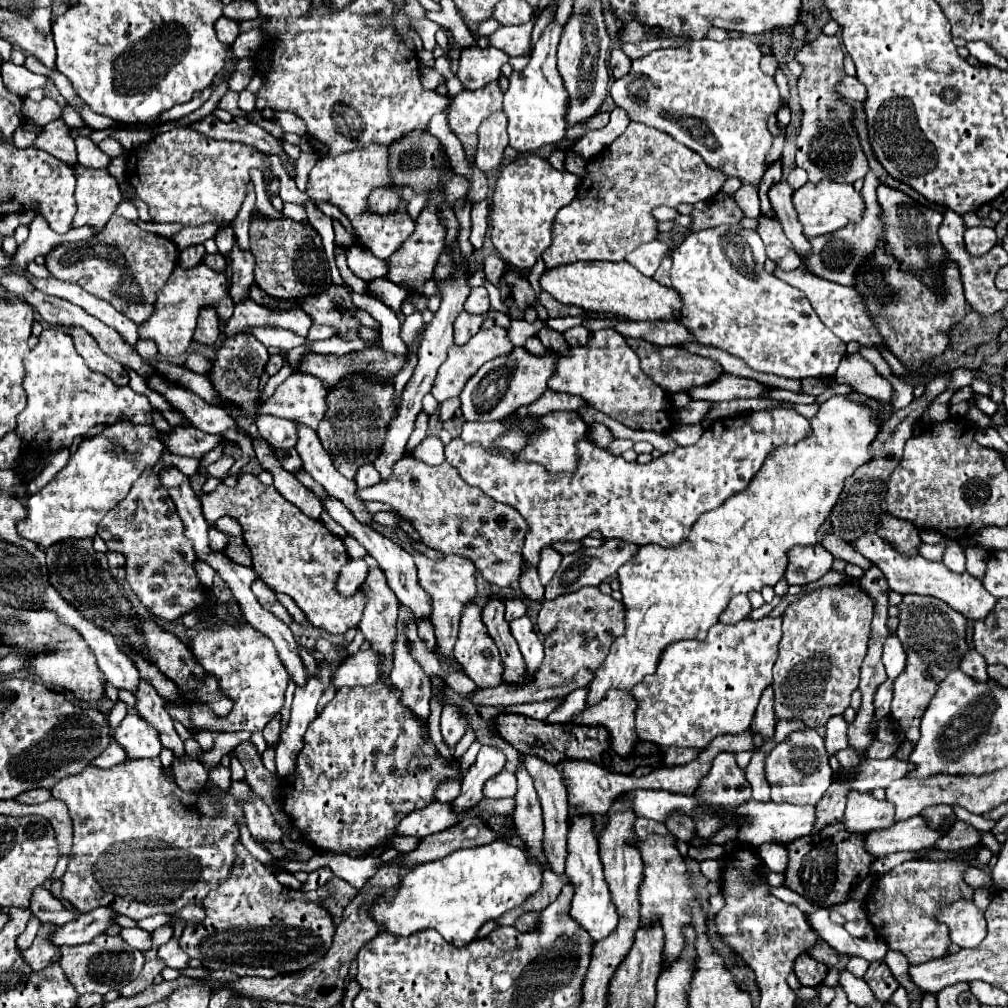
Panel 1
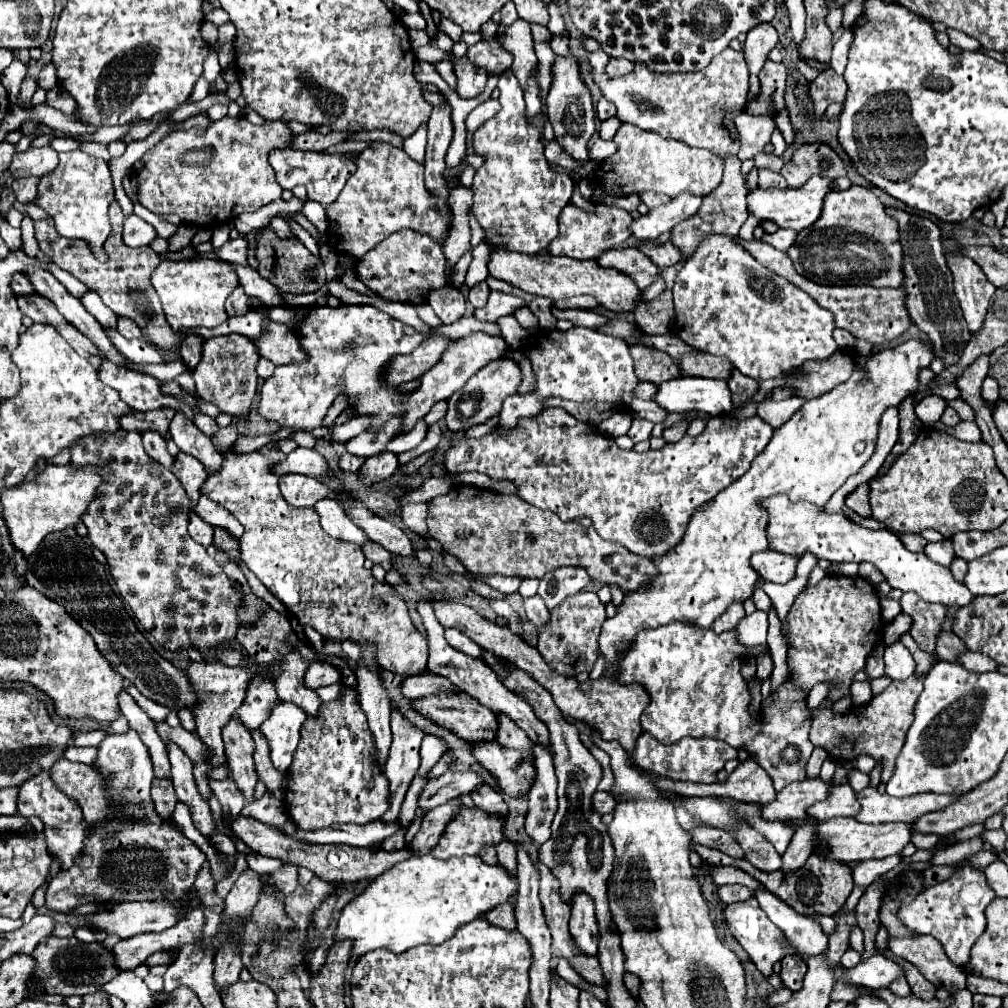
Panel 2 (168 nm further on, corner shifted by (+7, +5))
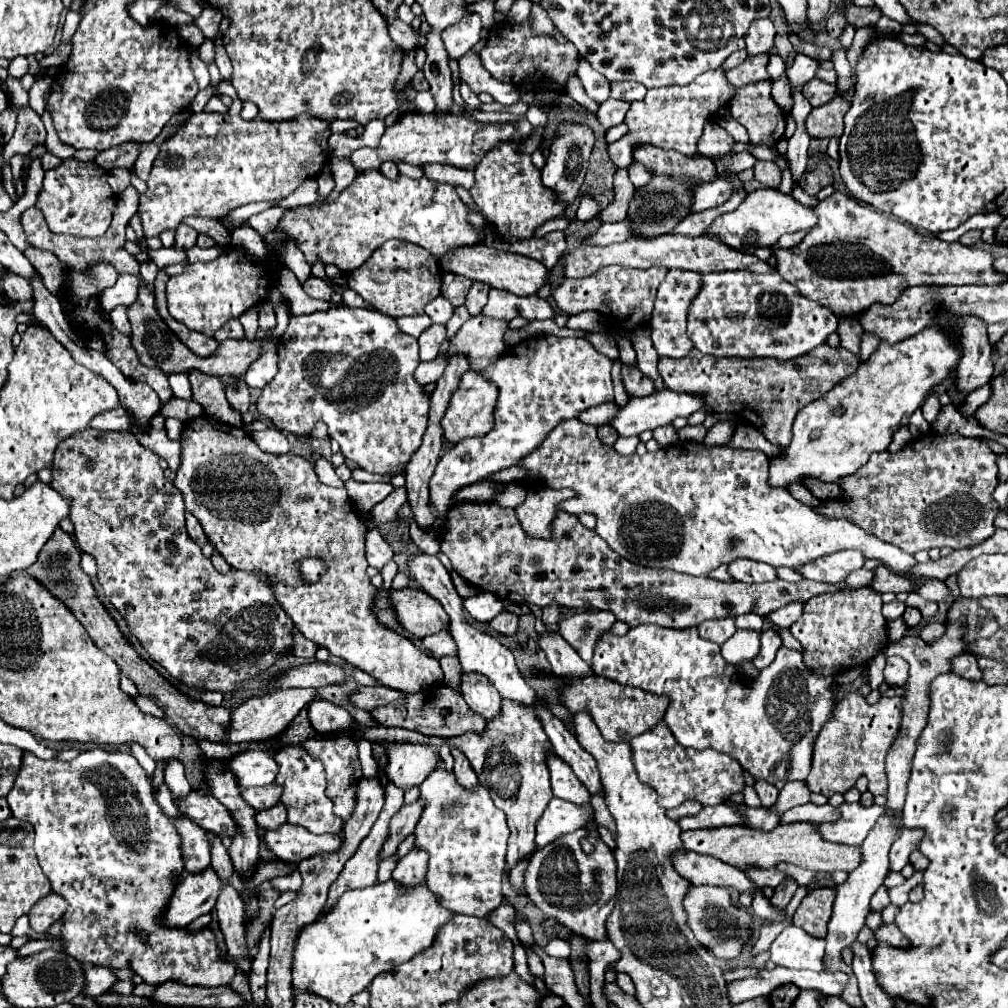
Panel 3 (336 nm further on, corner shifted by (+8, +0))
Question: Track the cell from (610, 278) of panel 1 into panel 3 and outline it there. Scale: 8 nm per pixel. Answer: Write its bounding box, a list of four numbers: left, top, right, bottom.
[439,245,551,297]

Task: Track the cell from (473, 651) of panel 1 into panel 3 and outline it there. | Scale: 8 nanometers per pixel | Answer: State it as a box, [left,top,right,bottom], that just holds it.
[423,631,457,659]

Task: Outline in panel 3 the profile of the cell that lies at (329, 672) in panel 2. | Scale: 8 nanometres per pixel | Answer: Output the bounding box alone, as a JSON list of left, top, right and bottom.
[225,689,317,743]

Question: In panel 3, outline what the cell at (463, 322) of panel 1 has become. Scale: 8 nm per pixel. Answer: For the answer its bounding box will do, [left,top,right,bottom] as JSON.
[425,297,453,323]

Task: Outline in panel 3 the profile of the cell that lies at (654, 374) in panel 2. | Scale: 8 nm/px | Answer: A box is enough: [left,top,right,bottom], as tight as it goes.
[621,365,655,397]

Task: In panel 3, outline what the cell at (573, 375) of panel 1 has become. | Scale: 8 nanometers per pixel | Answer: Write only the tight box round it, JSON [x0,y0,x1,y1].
[431,335,613,517]

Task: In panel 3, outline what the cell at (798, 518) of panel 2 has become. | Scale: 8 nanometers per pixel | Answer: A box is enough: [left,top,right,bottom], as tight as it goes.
[519,419,951,603]

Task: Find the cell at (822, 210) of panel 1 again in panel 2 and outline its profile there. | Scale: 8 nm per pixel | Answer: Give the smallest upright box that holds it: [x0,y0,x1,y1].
[748,176,830,230]

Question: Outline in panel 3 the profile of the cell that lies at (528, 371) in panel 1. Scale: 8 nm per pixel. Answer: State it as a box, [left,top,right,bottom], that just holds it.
[441,371,499,443]

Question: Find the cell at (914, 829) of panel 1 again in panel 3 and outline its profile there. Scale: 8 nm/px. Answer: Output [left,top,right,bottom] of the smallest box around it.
[681,823,861,871]

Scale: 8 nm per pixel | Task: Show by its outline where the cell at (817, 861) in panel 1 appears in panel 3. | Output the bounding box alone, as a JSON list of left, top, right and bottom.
[793,887,835,937]

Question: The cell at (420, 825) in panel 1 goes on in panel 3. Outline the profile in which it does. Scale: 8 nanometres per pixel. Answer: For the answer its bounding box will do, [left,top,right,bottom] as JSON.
[265,823,343,863]

